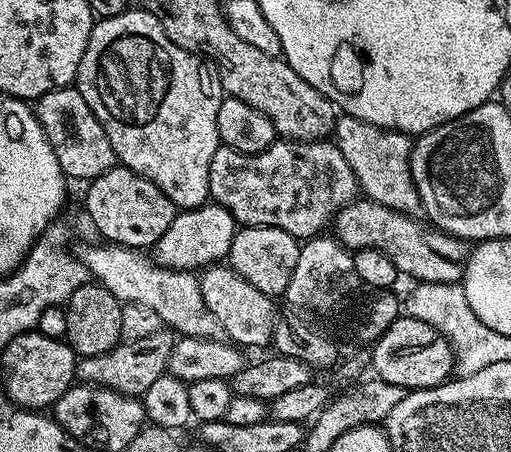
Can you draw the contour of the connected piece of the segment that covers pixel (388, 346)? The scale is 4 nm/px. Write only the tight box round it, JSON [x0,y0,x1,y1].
[371,315,454,390]

